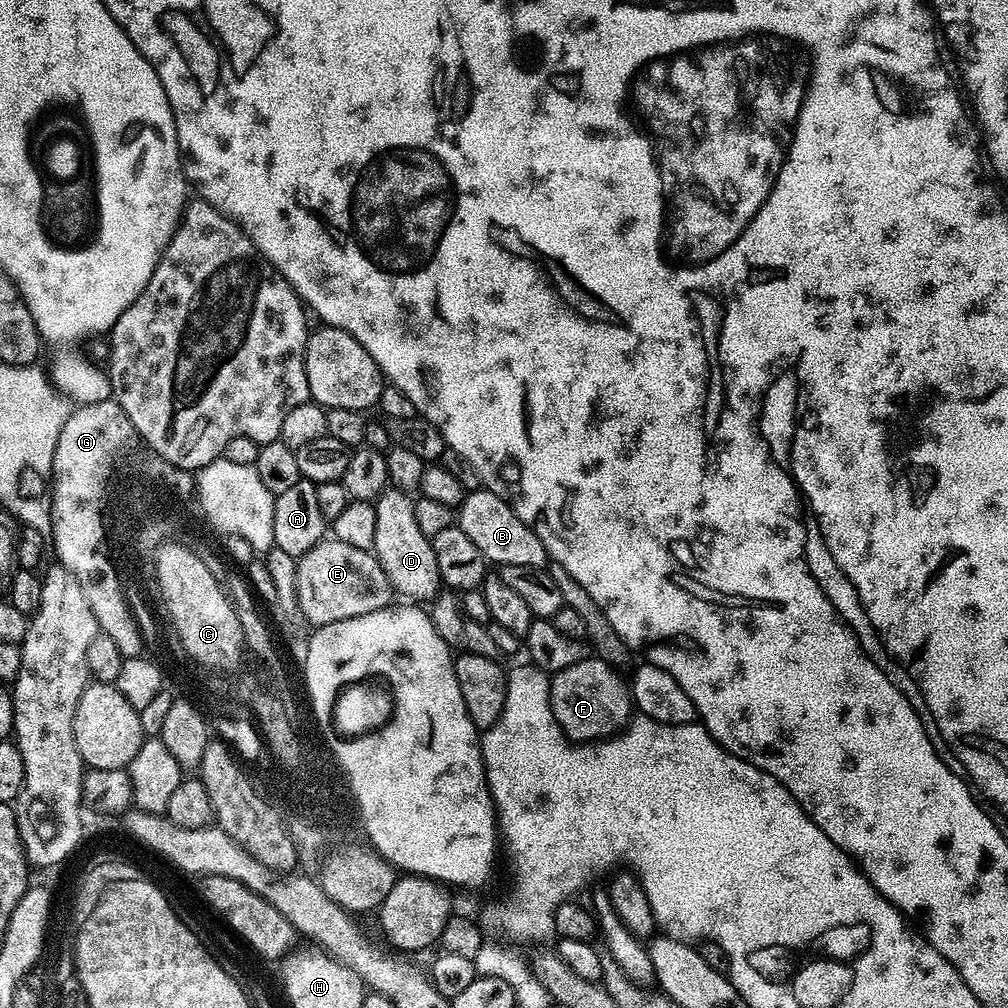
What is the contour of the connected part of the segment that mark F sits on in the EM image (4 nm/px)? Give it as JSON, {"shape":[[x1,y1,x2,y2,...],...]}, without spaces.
{"shape":[[585,658,555,673,548,685,552,713,572,742,601,742,627,729,634,716,629,685,617,669,599,658]]}

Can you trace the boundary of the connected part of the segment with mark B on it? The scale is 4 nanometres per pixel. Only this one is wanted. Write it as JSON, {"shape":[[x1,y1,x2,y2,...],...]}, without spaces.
{"shape":[[481,490,465,495,458,509,458,526,466,533,474,546,482,550,482,554,488,560,489,565,499,566,534,566,544,568,549,563,550,557,546,546,534,534,534,530,498,494]]}

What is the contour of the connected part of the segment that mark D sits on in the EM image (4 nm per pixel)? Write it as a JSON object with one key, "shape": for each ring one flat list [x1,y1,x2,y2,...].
{"shape":[[387,487,375,501,378,514,372,552,376,561,386,570,393,589,405,596,408,602,432,602,441,591,438,562,434,559,431,539,418,527,418,514,413,497,399,488]]}

